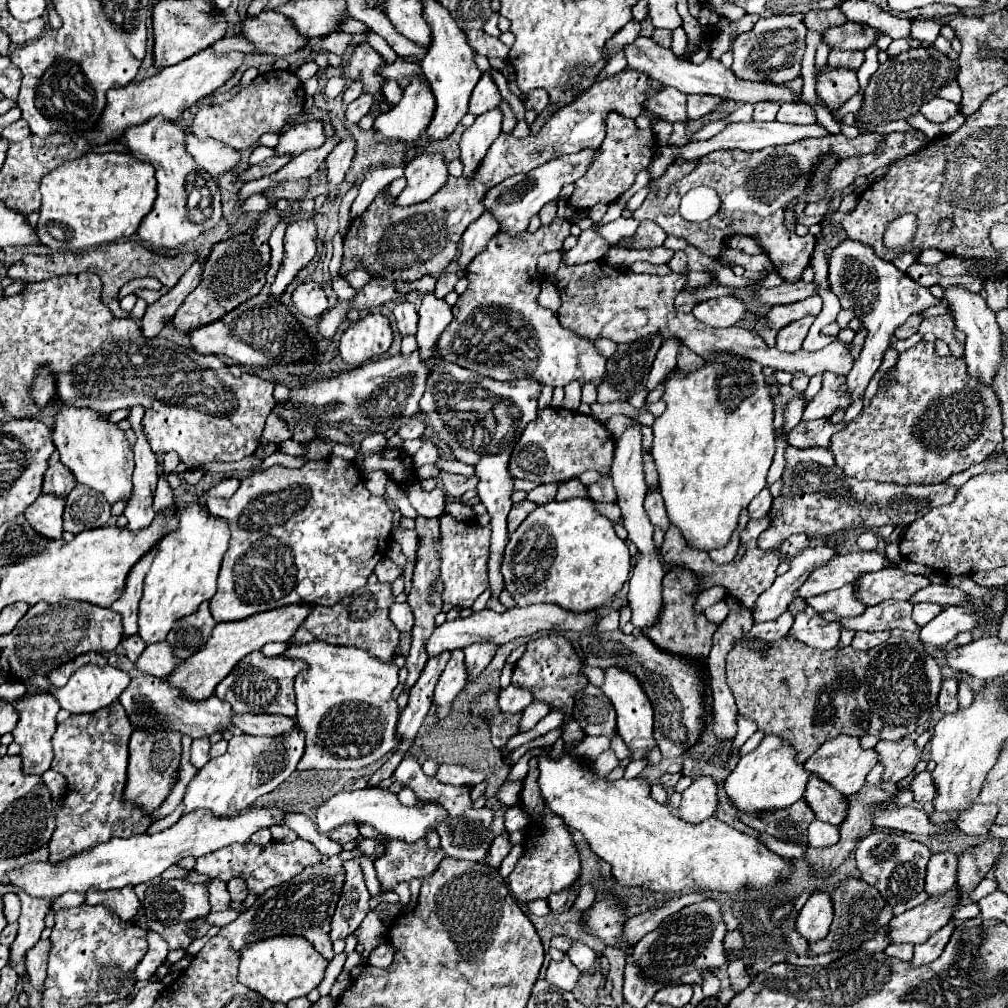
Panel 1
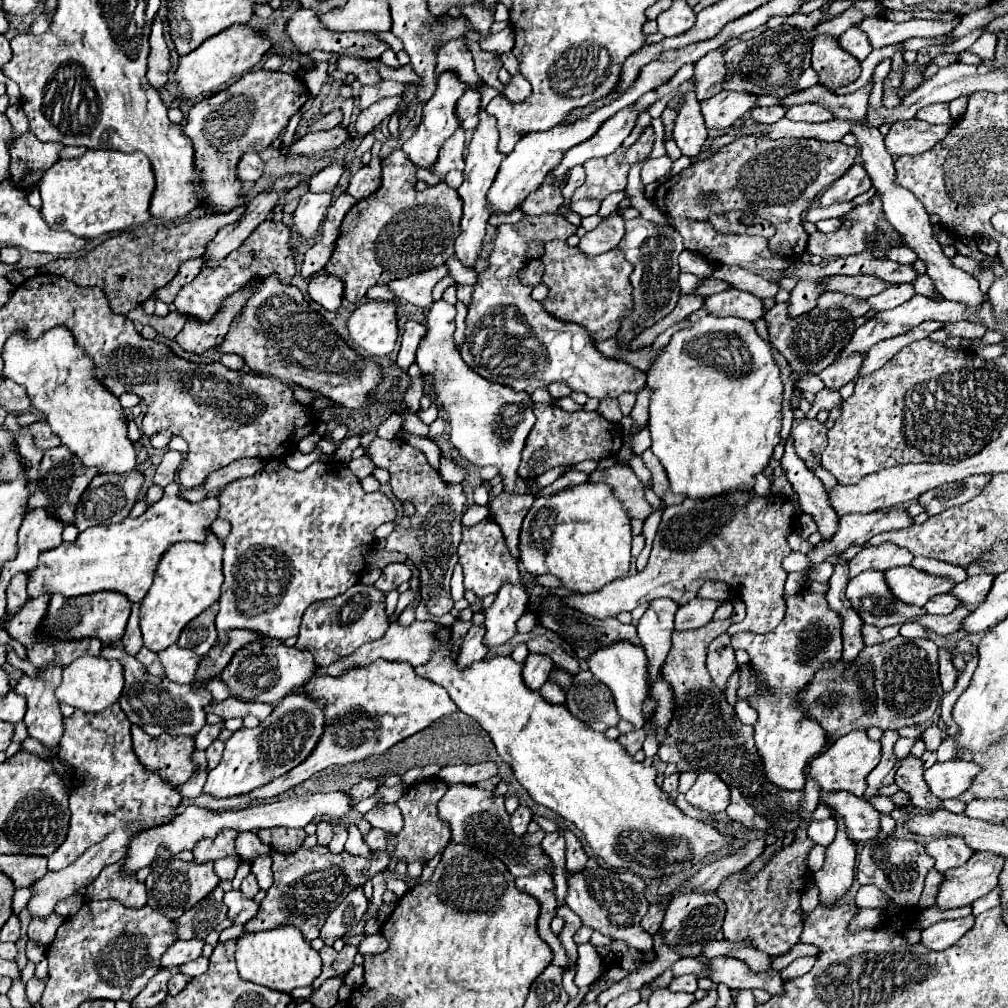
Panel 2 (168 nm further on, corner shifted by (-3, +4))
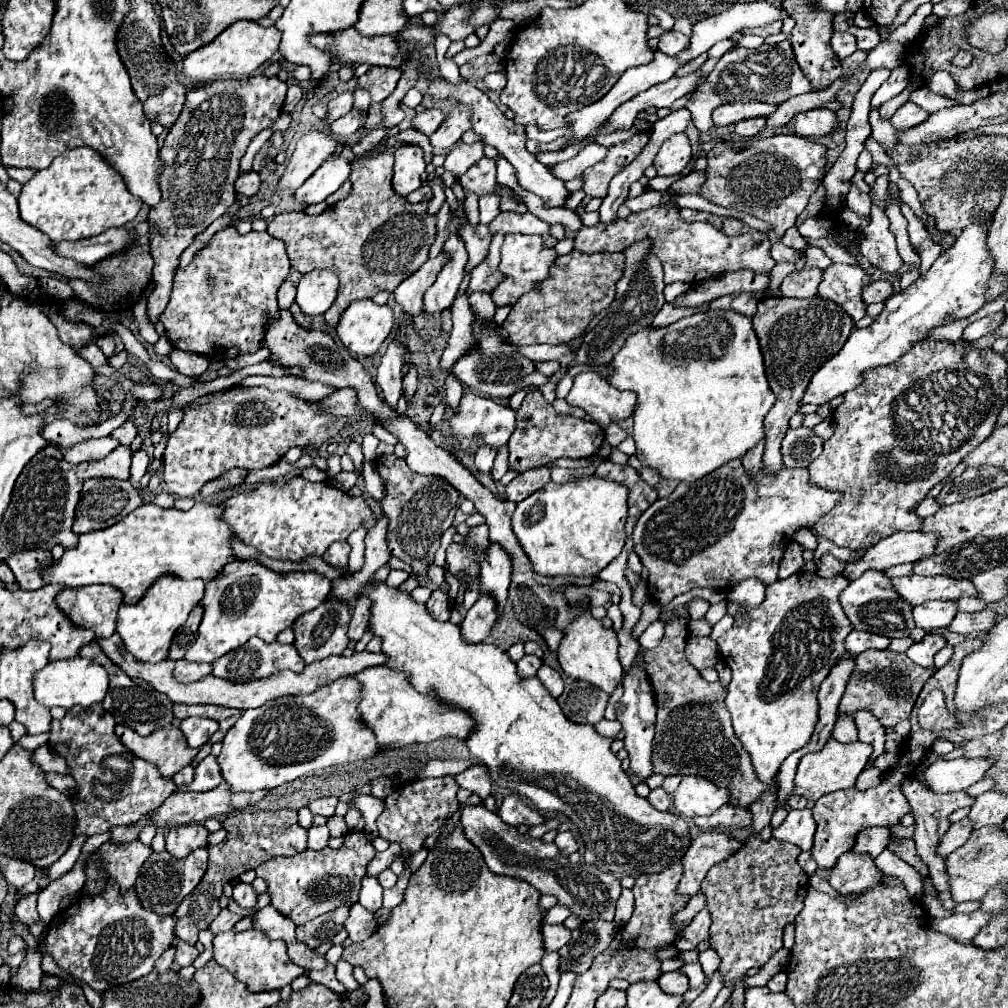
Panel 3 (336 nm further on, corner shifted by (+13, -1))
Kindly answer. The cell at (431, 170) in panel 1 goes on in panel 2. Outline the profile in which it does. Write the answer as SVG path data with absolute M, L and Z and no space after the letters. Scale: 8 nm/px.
M456 130L456 134L452 134L452 138L448 138L440 148L440 156L434 164L434 170L430 172L444 178L450 170L464 172L464 168L464 130Z

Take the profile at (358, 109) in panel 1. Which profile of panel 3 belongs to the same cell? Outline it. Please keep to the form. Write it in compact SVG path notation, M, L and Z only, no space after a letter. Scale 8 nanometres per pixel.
M372 67L368 73L358 77L358 87L370 91L372 103L382 103L396 89L396 83L400 77L402 77L400 69Z

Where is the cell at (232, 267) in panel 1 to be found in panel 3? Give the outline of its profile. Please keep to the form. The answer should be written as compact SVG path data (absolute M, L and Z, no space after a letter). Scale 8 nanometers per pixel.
M176 349L170 353L170 361L178 373L188 377L200 377L208 367L208 359L204 359L202 355L192 355L192 353L176 351Z

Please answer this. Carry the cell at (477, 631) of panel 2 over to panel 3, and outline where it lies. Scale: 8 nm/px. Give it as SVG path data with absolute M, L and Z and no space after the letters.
M480 595L478 601L472 605L472 609L466 613L462 623L462 635L466 641L484 641L490 633L490 629L496 623L496 601L492 595Z

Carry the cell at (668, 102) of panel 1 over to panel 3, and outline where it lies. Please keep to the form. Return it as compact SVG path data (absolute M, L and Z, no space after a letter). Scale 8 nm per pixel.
M684 133L672 135L672 139L666 139L656 153L654 167L658 169L658 175L670 177L670 175L680 175L682 169L690 163L692 153L690 153L690 143Z

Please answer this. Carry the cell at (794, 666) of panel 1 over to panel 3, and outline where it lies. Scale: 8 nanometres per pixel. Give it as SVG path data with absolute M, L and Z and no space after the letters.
M864 651L856 657L854 673L848 681L848 687L842 695L840 713L854 715L858 709L872 711L884 727L894 727L896 723L910 717L910 711L924 687L924 683L936 673L936 667L922 669L920 665L912 663L906 653L894 653L894 651Z

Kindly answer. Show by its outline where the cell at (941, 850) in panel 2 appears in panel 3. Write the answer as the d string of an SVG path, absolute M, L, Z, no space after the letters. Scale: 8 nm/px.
M964 817L964 819L958 821L958 823L952 823L950 829L948 829L948 833L946 833L946 835L942 837L942 841L940 841L940 855L946 857L946 855L950 855L952 851L956 851L958 847L962 847L962 845L968 841L972 829L974 829L974 827L972 827L970 817Z

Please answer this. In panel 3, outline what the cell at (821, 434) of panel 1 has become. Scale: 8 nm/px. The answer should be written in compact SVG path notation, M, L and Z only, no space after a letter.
M790 429L782 441L782 461L786 467L808 467L822 451L824 441L812 429Z

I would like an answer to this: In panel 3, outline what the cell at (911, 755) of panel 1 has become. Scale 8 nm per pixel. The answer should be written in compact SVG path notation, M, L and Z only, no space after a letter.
M908 779L908 783L904 783L904 795L912 803L912 815L916 817L914 841L916 841L918 855L928 865L928 869L930 869L930 881L934 883L934 887L942 895L946 895L950 891L948 889L948 873L946 873L946 857L938 855L938 843L944 837L944 833L948 831L948 815L952 811L956 811L958 807L970 807L974 803L974 797L966 795L964 791L956 791L956 793L936 793L930 787L926 787L924 783L920 783L918 779Z

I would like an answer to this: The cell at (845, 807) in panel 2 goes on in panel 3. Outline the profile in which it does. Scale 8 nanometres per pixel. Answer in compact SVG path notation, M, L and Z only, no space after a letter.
M868 827L868 831L862 831L856 837L856 853L866 853L872 859L876 859L890 843L892 831L888 827Z

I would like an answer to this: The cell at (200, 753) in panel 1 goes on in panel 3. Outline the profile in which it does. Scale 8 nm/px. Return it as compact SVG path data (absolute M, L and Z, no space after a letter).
M188 717L180 723L180 729L190 747L202 747L218 731L218 721L204 717Z

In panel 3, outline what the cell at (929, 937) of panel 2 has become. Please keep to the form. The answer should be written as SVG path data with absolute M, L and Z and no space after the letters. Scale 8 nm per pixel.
M976 909L972 913L960 913L960 915L954 913L944 919L932 919L932 929L946 933L958 943L970 943L976 937L976 933L988 925L990 919L992 919L990 913Z

